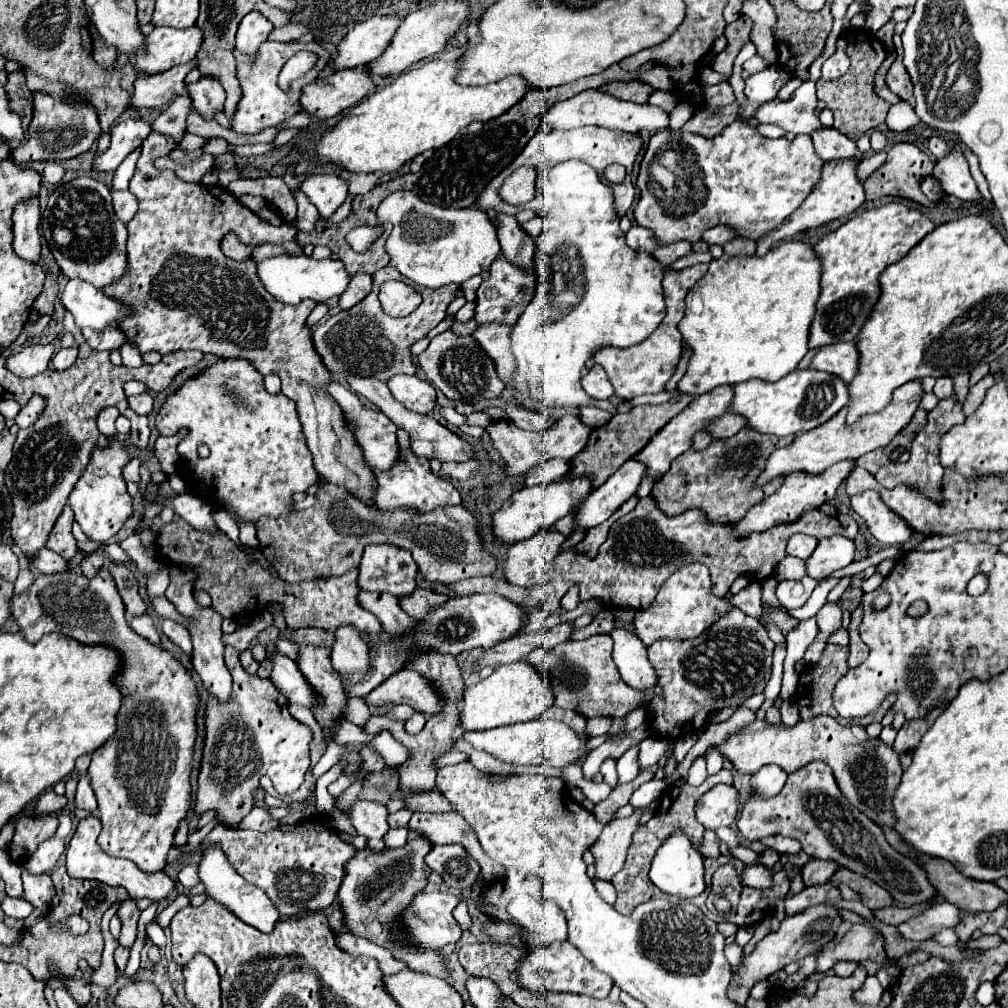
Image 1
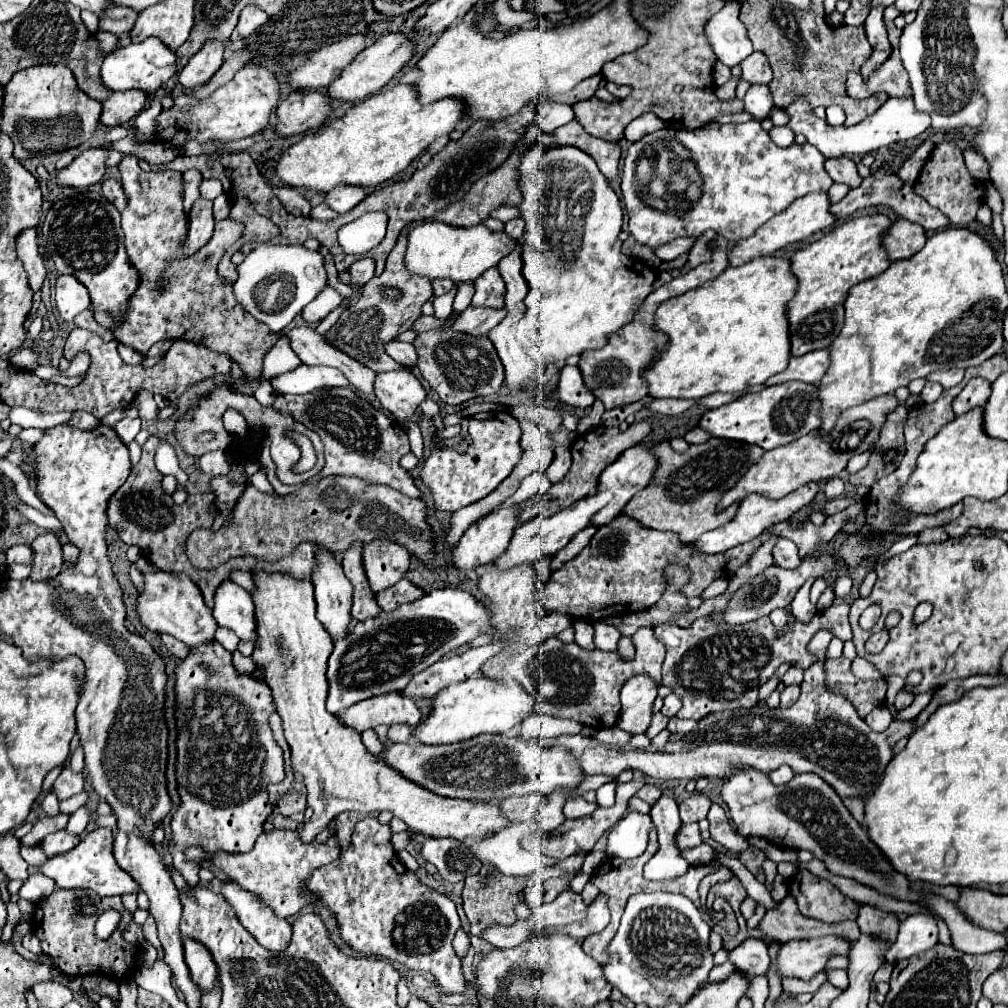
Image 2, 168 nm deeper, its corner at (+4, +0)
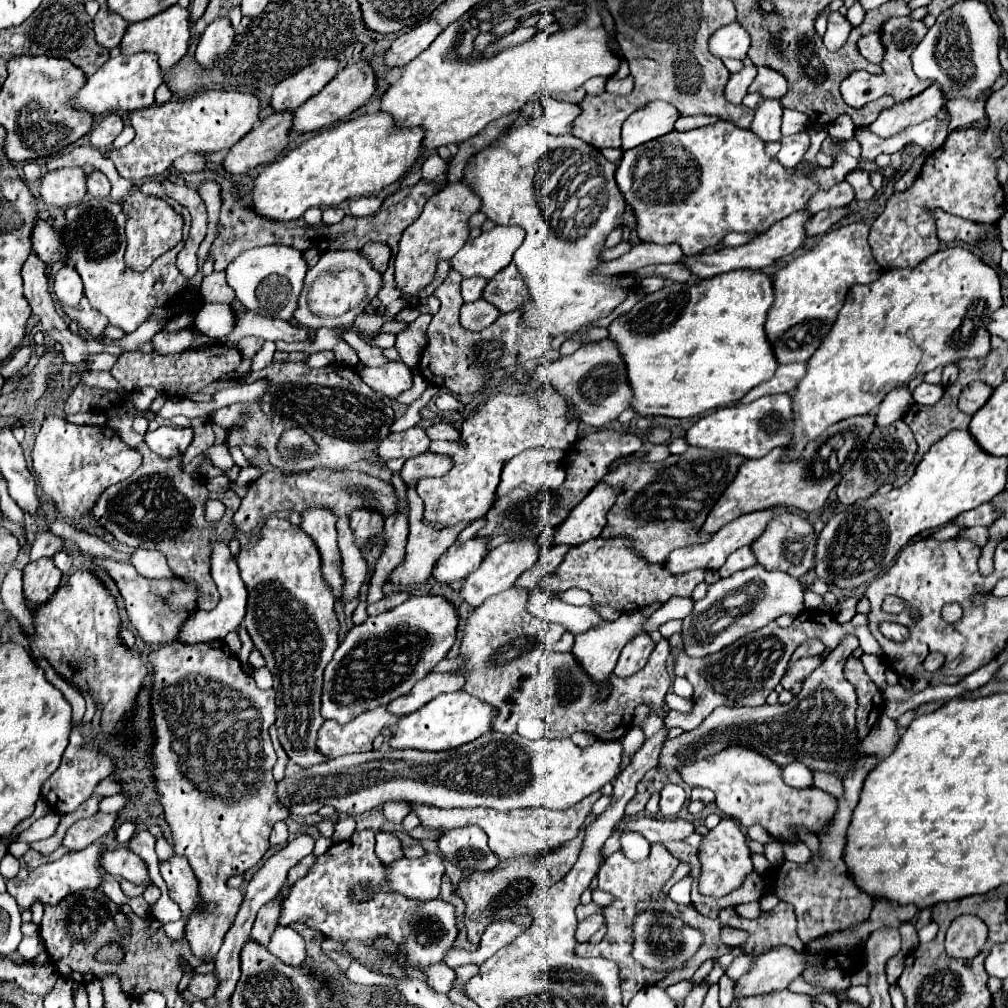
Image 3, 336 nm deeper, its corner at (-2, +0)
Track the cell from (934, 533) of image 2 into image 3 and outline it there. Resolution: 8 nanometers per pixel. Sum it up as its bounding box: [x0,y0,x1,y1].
[958,527,988,547]

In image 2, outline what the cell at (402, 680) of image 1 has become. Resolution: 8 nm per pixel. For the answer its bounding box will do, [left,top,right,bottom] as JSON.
[336,693,420,733]

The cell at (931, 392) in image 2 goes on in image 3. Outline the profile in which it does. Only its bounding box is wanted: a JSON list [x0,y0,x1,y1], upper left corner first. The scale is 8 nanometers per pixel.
[912,383,944,405]

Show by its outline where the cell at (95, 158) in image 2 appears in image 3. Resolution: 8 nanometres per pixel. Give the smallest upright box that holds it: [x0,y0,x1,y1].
[40,167,88,207]

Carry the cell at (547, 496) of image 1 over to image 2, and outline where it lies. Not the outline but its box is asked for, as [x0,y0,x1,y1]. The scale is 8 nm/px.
[452,507,518,569]

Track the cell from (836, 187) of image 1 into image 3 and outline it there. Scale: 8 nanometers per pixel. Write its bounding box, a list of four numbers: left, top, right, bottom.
[682,209,812,279]

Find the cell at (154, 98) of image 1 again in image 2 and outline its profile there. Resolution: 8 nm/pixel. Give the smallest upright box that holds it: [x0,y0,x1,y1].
[100,91,148,129]

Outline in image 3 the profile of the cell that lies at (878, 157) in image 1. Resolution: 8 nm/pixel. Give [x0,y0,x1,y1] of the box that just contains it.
[808,181,854,213]

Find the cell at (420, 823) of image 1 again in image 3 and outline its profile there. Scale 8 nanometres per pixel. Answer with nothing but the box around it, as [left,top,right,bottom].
[376,831,404,865]

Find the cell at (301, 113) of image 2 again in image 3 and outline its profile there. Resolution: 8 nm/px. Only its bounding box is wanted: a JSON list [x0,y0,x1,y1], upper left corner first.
[224,111,292,175]

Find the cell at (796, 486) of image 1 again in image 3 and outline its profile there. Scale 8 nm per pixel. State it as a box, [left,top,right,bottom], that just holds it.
[664,507,776,573]

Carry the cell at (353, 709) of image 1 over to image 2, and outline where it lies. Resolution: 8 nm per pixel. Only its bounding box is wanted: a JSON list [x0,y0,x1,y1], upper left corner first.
[362,729,382,755]

